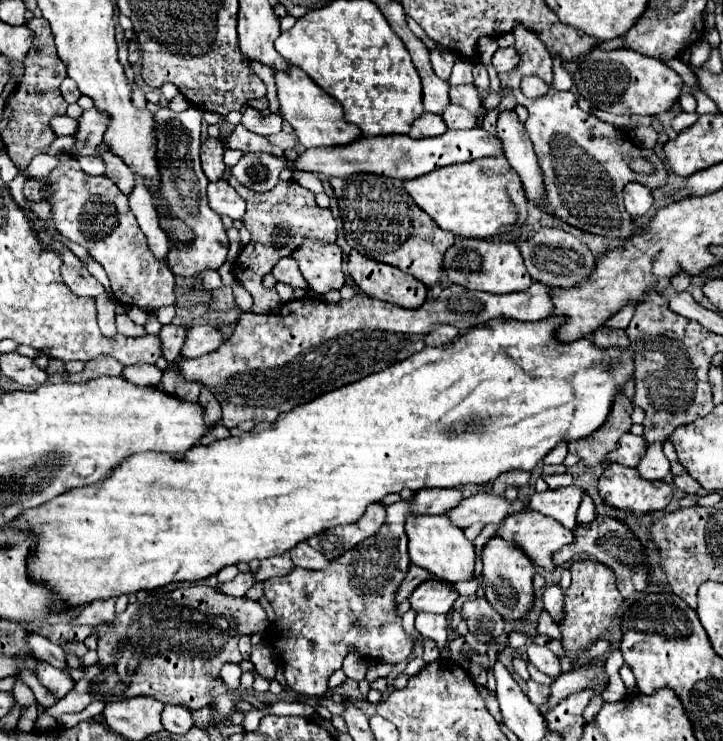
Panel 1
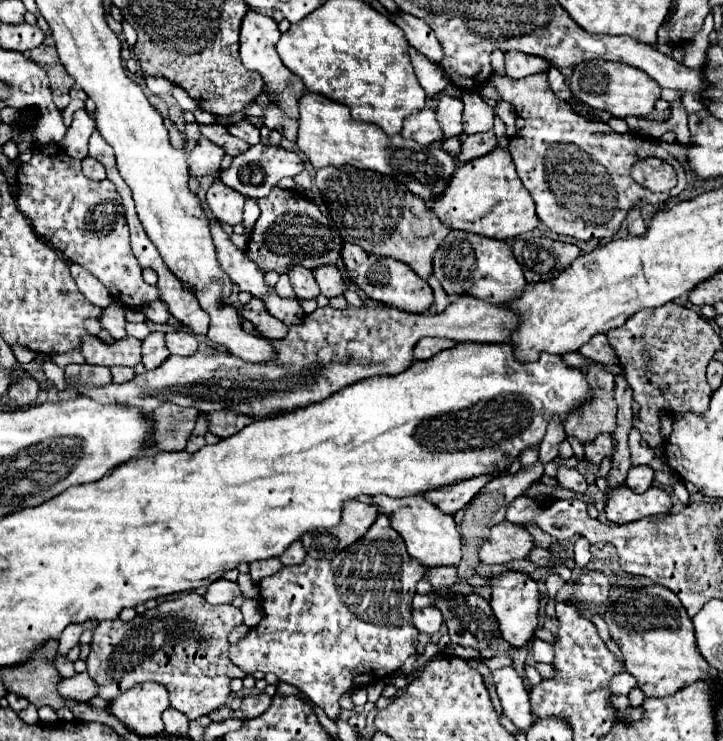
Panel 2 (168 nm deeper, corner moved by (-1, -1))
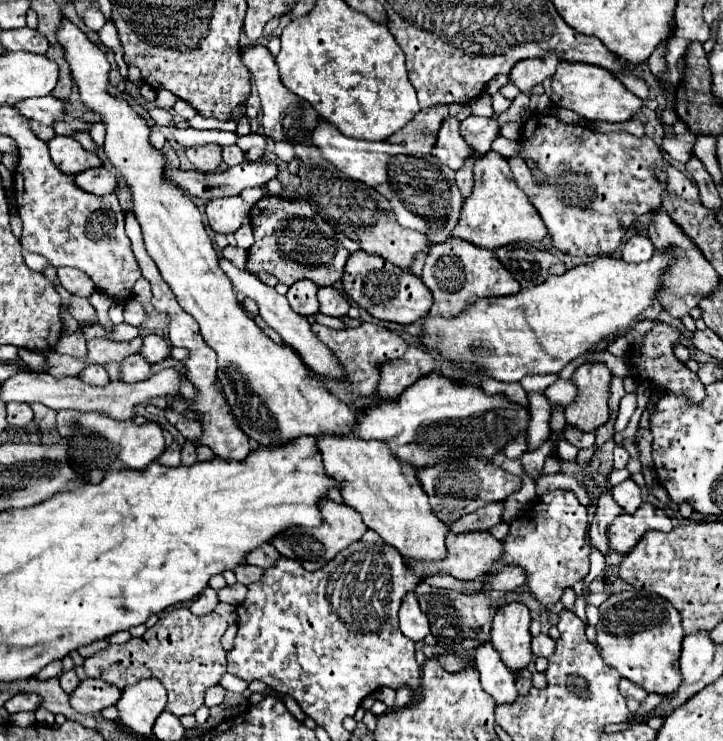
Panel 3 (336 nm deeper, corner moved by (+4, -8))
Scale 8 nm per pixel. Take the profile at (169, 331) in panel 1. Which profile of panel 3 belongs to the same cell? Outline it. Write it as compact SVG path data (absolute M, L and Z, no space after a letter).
M138 353L126 357L122 363L120 363L120 373L118 373L118 379L124 381L124 383L136 383L136 381L144 381L150 377L150 371L152 371L152 365L150 363L144 363L144 359L140 359Z

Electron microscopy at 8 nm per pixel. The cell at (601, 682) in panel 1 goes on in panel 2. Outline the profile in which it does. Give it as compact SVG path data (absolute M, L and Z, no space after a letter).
M619 672L619 674L615 674L613 678L611 678L611 682L609 682L609 690L613 692L613 694L617 694L617 696L621 696L621 694L629 694L629 690L631 690L631 674L629 672Z

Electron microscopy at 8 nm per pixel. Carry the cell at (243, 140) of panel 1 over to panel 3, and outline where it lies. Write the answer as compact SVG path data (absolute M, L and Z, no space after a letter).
M230 145L230 147L224 147L222 155L224 155L224 163L226 163L228 167L240 165L240 163L244 161L244 155L242 155L242 151L238 149L238 145Z

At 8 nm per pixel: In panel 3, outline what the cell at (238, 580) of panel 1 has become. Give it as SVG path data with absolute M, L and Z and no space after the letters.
M206 587L206 589L204 589L204 591L202 591L194 601L192 601L190 611L192 611L194 615L208 615L208 613L214 611L216 605L218 605L216 591L210 589L210 587Z

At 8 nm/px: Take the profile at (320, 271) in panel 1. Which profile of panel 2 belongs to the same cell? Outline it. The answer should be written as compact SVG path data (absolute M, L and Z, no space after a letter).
M327 264L327 266L317 266L313 270L313 276L321 288L321 294L327 296L327 298L333 298L333 296L339 296L347 290L345 282L343 282L343 276L341 272L337 270L335 264Z

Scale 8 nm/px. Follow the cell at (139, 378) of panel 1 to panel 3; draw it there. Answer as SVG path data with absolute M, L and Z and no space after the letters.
M88 365L80 375L78 375L80 381L88 383L88 385L108 385L110 379L108 379L108 373L104 371L102 365Z

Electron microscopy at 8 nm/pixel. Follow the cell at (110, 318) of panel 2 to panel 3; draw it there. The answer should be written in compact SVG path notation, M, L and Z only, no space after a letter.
M72 295L72 299L68 301L68 311L78 319L78 321L90 321L94 315L96 315L96 311L94 311L94 307L90 305L90 301L88 299L84 299L84 297L78 297L78 295Z

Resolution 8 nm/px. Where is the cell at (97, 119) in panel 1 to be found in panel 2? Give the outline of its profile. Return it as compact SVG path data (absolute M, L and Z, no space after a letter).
M77 110L73 116L73 124L69 126L69 130L61 142L63 150L77 160L87 158L87 142L93 132L95 132L95 122L93 122L91 114L87 114L85 110Z

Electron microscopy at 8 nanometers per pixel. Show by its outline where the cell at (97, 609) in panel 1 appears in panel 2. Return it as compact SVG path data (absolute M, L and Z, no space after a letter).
M89 620L83 624L69 624L61 638L59 638L59 654L67 654L67 650L71 650L77 642L79 642L79 634L85 630L93 630L98 626L99 622L97 620Z

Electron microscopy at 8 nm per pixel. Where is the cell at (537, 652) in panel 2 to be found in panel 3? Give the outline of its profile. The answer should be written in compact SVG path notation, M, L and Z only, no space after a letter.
M540 633L532 639L532 653L534 653L534 657L550 657L554 653L554 645L556 643L548 635Z

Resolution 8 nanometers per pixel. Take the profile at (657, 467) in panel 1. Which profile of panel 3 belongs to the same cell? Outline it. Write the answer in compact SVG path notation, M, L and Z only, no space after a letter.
M626 479L622 483L618 483L614 489L612 489L612 497L614 501L622 507L624 513L634 513L640 503L642 503L642 497L640 497L640 489L638 485L632 481L632 479Z

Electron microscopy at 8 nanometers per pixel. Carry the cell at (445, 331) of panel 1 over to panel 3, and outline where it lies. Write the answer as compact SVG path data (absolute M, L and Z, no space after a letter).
M410 347L396 361L384 361L384 365L380 367L380 381L378 381L380 399L386 401L400 399L406 387L414 385L420 377L430 375L432 369L434 369L432 355L420 347Z

